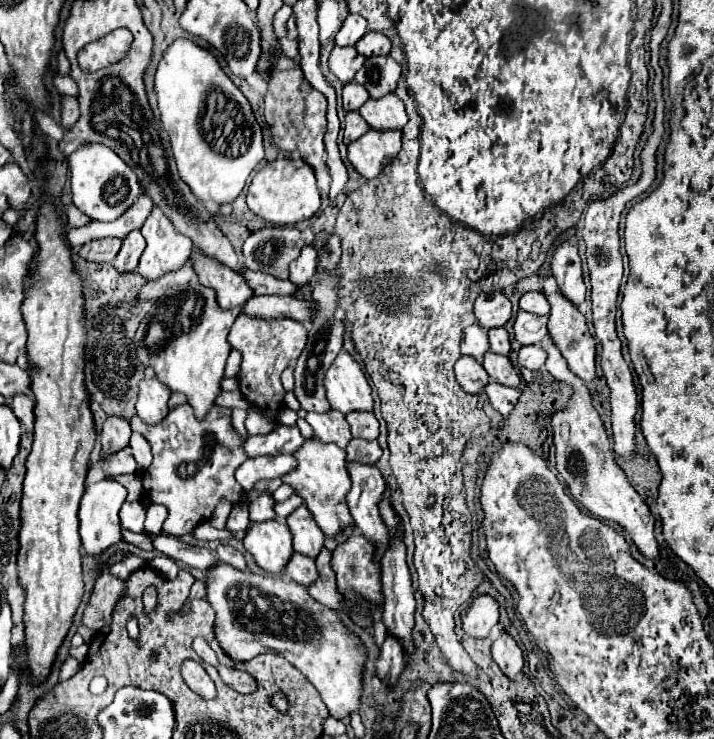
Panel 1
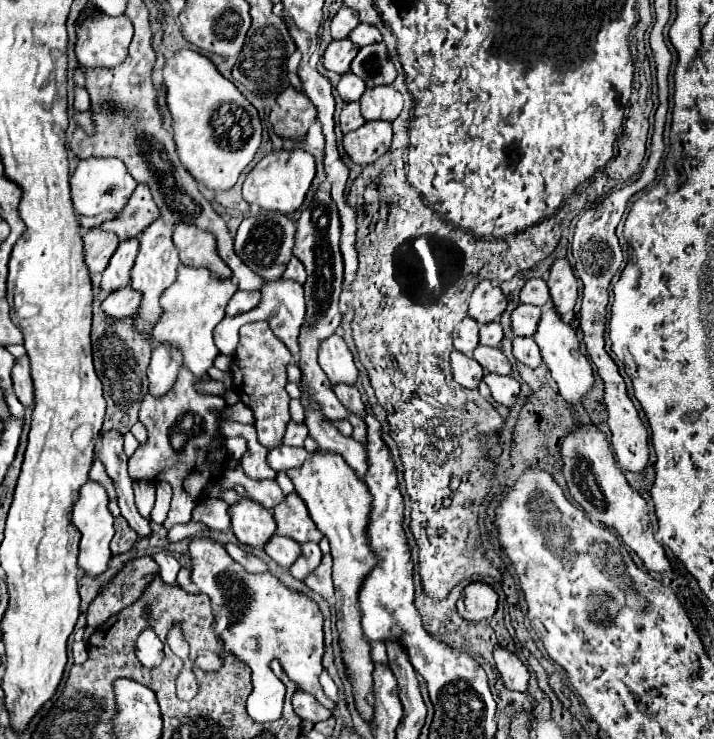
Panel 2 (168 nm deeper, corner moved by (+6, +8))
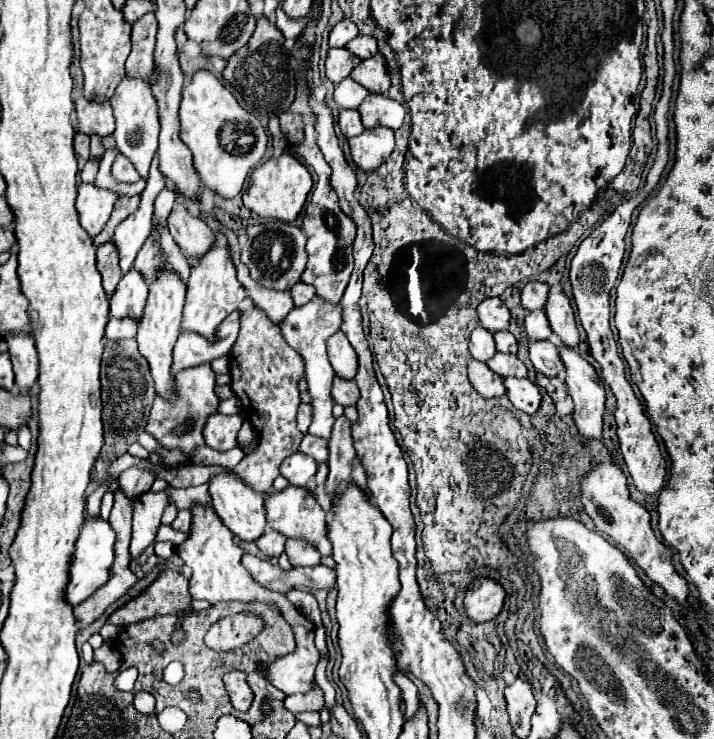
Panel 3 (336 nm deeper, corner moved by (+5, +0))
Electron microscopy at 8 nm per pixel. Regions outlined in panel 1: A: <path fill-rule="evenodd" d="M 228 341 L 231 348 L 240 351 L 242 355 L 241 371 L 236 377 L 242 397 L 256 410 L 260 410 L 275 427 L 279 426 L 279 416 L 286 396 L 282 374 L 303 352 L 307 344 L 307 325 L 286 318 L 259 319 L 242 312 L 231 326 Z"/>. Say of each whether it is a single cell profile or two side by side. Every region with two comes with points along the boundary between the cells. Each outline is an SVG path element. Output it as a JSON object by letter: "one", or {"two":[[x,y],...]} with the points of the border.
{"A":"one"}

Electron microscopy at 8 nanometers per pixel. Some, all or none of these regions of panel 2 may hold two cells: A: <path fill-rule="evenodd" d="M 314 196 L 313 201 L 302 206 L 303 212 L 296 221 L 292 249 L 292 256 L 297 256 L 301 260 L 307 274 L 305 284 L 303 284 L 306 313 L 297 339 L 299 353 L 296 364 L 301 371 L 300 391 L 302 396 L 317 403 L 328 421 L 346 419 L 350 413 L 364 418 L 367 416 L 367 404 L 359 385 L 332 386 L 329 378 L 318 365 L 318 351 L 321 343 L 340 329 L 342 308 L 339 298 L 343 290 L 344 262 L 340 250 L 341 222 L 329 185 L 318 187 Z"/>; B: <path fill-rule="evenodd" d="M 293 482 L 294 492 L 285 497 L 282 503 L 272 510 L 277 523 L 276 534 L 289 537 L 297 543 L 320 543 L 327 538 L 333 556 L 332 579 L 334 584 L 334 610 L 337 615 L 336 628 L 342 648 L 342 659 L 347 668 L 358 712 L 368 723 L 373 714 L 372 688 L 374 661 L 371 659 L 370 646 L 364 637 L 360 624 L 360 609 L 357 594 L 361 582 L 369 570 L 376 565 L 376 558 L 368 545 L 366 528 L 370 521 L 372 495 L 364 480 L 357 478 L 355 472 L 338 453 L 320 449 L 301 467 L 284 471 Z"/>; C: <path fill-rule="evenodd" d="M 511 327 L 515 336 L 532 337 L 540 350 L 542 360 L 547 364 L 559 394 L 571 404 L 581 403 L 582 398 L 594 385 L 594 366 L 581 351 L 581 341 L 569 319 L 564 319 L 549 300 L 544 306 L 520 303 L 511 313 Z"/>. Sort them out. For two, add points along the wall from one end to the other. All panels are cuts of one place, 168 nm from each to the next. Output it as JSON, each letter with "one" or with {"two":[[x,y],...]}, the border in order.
{"A":{"two":[[332,386],[332,392],[348,413]]},"B":{"two":[[294,492],[304,503],[310,519],[324,537]]},"C":{"two":[[542,306],[540,317],[532,336]]}}

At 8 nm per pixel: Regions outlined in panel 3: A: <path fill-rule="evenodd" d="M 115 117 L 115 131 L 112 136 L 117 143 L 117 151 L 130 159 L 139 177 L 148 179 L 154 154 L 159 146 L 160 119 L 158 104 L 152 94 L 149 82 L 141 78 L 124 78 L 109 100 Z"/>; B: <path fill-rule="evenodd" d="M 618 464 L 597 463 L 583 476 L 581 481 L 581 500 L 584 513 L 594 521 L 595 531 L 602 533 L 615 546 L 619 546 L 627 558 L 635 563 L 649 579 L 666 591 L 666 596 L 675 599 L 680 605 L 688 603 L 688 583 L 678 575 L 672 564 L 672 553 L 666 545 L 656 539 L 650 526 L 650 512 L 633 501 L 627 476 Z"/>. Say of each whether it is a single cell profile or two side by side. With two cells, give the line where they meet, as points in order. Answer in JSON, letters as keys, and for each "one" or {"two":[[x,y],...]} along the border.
{"A":"one","B":"one"}

